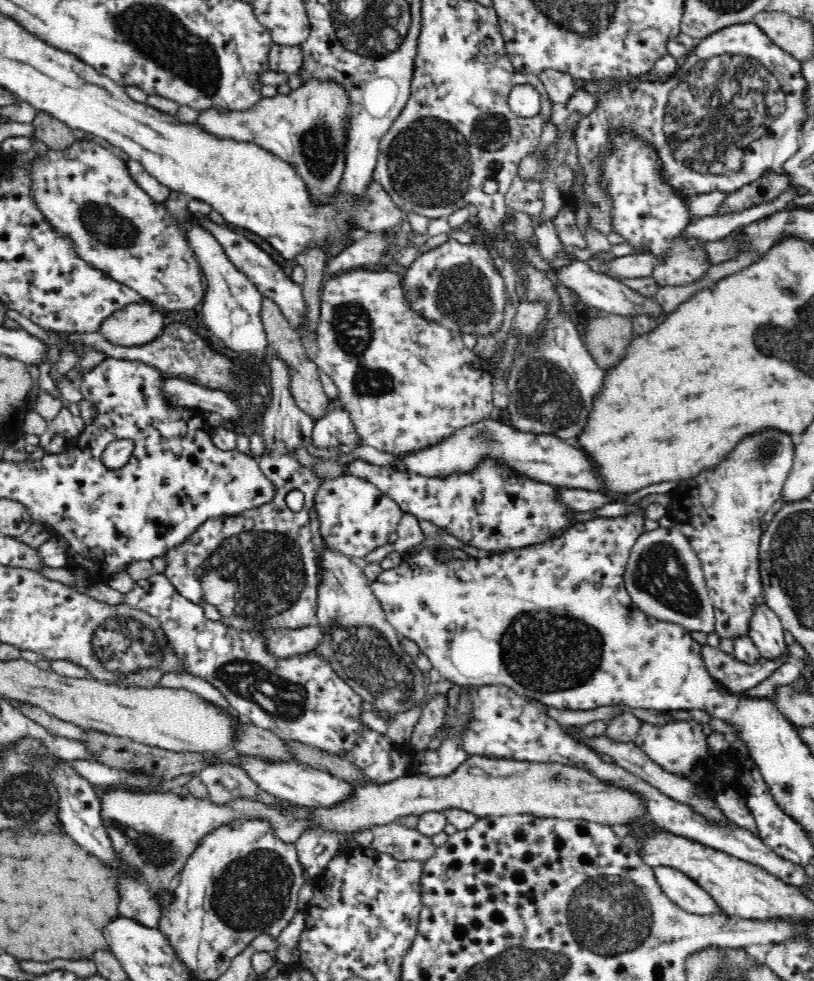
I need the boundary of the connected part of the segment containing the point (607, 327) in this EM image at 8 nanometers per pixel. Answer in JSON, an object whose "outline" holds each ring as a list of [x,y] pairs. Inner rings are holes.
{"outline":[[[616,315],[601,316],[591,321],[585,336],[587,349],[605,371],[618,367],[627,358],[636,338],[632,321]]]}

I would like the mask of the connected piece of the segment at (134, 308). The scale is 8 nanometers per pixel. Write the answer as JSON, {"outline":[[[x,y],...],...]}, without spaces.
{"outline":[[[148,300],[130,302],[100,327],[100,332],[114,344],[134,346],[156,338],[164,328],[165,313]]]}

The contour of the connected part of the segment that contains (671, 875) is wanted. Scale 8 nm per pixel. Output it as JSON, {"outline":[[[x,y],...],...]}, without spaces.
{"outline":[[[658,865],[652,871],[662,893],[680,909],[698,915],[721,913],[708,894],[680,870]]]}

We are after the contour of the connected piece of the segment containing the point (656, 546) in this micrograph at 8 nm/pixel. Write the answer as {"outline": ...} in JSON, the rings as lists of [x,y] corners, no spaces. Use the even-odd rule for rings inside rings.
{"outline":[[[680,526],[656,528],[636,538],[625,570],[625,585],[636,606],[646,614],[661,621],[679,624],[689,631],[706,632],[707,636],[716,630],[715,608],[707,591],[703,566],[690,540]]]}

